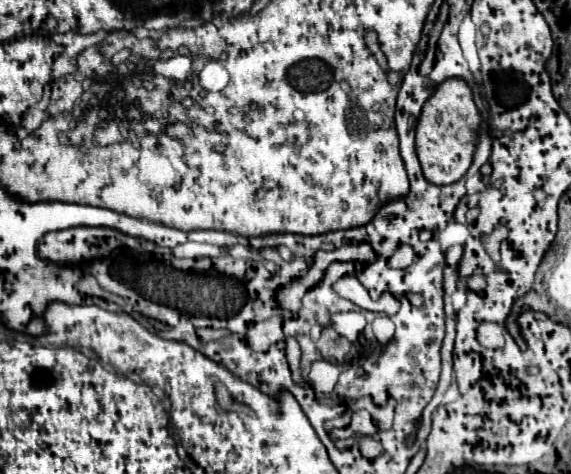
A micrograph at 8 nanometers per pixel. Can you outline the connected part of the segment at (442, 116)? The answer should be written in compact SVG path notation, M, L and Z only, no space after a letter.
M462 79L444 81L426 101L416 127L416 155L424 177L434 185L450 185L466 175L476 147L480 113L472 101L472 91Z

